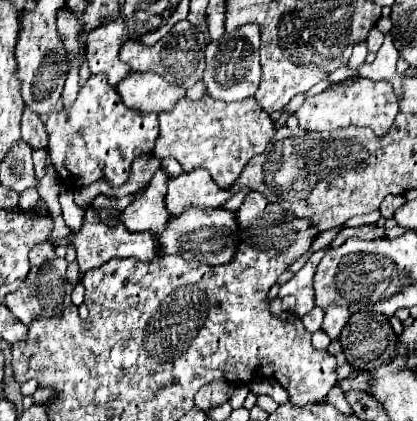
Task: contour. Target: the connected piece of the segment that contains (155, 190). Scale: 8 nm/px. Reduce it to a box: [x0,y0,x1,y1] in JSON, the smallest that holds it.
[122,166,172,234]

